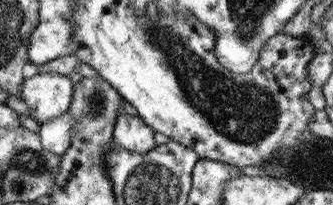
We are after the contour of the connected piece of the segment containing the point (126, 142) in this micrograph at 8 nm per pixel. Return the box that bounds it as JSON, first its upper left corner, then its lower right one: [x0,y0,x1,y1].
[111,111,156,154]

